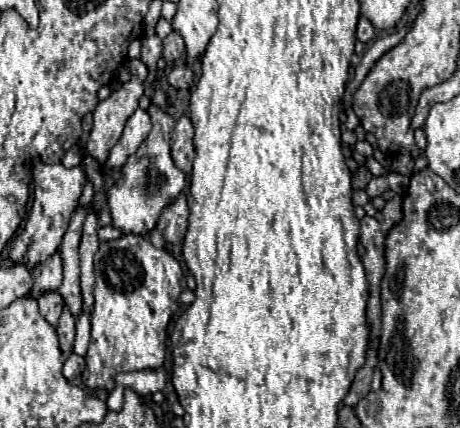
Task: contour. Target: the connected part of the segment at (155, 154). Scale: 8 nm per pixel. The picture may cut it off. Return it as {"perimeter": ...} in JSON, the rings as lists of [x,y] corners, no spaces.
{"perimeter":[[[151,104],[149,116],[153,130],[143,140],[139,150],[127,158],[125,166],[121,168],[121,178],[107,192],[107,202],[113,218],[111,224],[123,234],[149,234],[155,228],[163,208],[169,206],[187,184],[185,174],[173,164],[171,158],[171,130],[175,126],[175,120],[155,104]]]}

